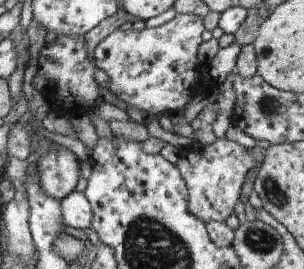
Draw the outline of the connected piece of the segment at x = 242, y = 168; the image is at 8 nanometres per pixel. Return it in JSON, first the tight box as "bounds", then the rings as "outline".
{"bounds":[174,138,260,225],"outline":[[[217,138],[211,145],[193,144],[179,150],[179,159],[174,165],[187,187],[189,213],[205,225],[211,221],[226,222],[242,197],[247,173],[251,169],[259,169],[260,163],[253,159],[247,148],[227,138]]]}

